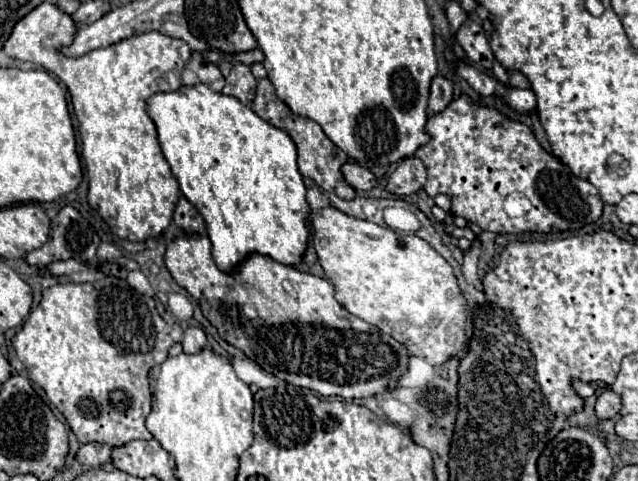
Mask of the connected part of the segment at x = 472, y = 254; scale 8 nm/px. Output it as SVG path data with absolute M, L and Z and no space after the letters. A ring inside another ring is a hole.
M476 239L472 245L471 251L465 253L465 263L463 263L463 275L469 283L473 283L477 289L481 289L481 281L477 272L478 262L481 252L481 243Z

